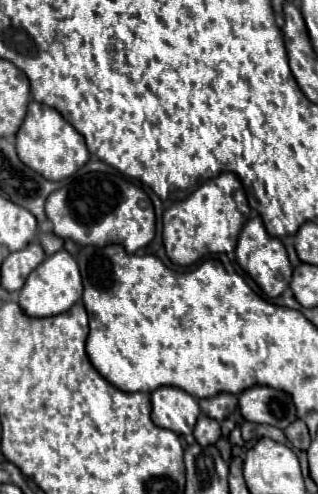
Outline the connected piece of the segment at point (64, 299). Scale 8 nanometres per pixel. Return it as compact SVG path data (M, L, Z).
M58 251L46 257L26 279L24 287L20 289L18 305L24 315L28 317L54 317L68 311L74 303L82 297L82 281L80 271L76 269L76 261L68 251Z

